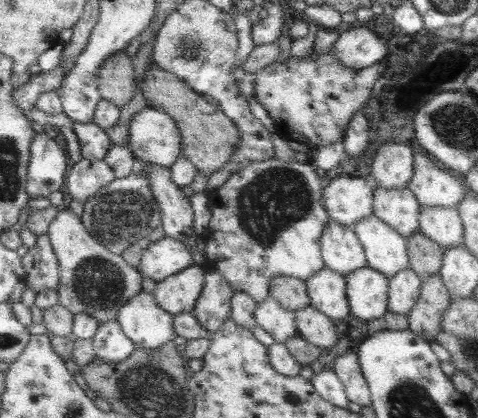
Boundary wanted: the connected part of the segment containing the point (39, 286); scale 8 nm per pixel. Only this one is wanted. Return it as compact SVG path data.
M49 234L37 236L36 244L23 255L28 287L36 293L47 289L59 291L61 269Z

